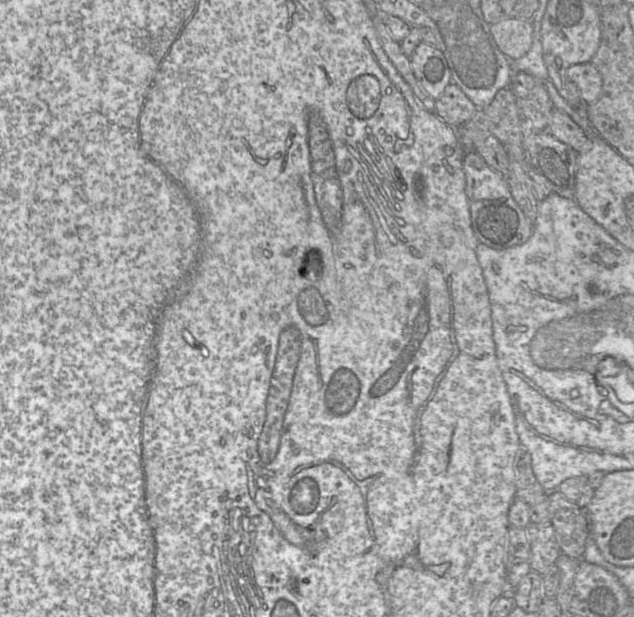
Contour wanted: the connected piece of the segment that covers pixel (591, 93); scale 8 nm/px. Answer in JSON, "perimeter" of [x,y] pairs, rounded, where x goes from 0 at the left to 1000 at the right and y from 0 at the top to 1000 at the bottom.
{"perimeter":[[[931,100],[899,107],[893,123],[909,138],[913,157],[923,170],[929,172],[945,159],[950,149],[950,126]]]}

